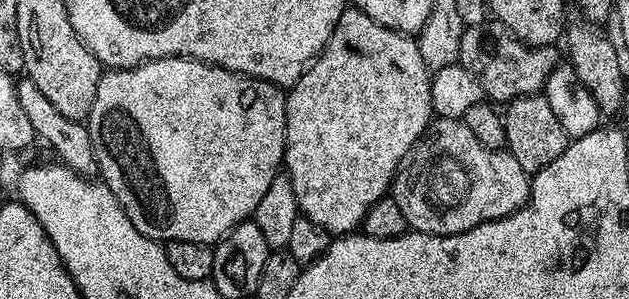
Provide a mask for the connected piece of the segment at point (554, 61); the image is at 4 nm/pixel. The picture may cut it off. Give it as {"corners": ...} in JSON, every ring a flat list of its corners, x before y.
{"corners":[[490,18,480,26,463,27,458,63,480,82,483,97,494,102,509,102,521,96,537,96,545,89,552,70,560,62,558,50,553,44,531,48,513,36,499,20]]}

